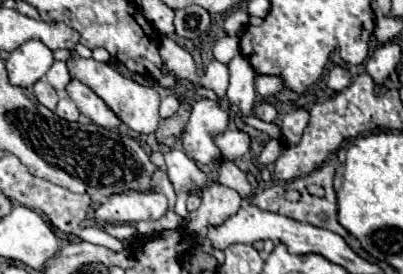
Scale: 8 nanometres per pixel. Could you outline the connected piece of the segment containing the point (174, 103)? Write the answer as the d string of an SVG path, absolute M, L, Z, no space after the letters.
M172 94L164 96L162 104L160 104L160 116L172 116L178 110L178 106L180 106L180 102Z

